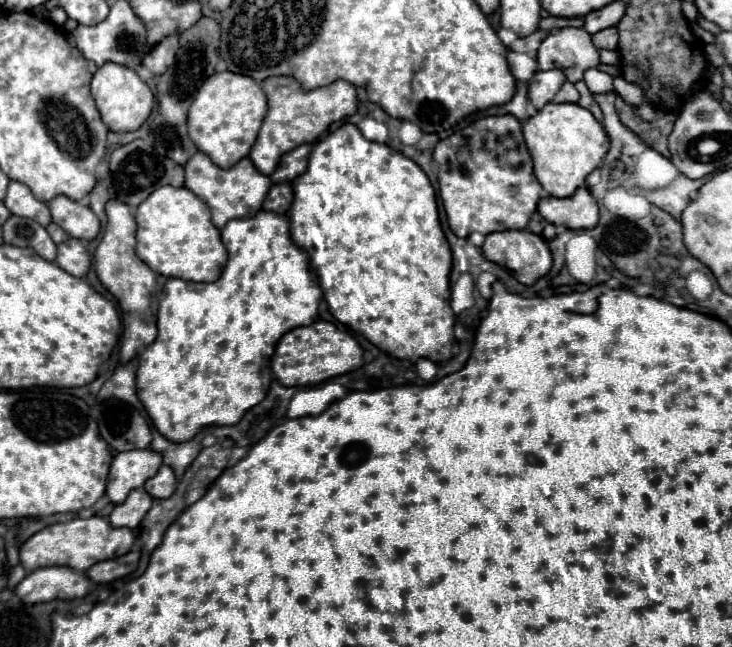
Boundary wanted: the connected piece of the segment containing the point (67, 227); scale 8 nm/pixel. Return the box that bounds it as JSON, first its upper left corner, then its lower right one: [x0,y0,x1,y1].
[49,196,99,240]

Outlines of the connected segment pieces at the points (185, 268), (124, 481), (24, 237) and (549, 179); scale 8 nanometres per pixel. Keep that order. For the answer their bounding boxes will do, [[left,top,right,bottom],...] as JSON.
[[137,186,227,282],[107,450,161,504],[3,216,57,262],[523,102,609,198]]

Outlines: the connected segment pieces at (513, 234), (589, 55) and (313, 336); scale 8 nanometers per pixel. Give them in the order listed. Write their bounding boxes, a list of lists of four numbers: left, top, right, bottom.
[[481,230,551,286],[537,28,599,82],[271,320,363,386]]

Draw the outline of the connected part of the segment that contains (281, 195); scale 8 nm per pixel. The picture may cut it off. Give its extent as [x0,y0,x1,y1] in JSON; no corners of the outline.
[263,184,293,214]

